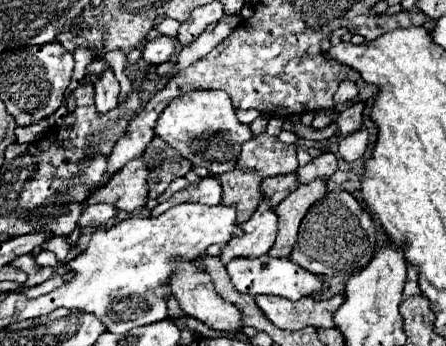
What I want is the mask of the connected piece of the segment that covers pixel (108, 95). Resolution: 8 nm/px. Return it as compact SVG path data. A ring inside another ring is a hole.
M108 68L98 76L98 82L94 84L96 90L96 108L98 112L108 112L116 106L118 94L120 94L120 84L114 76L114 72Z

